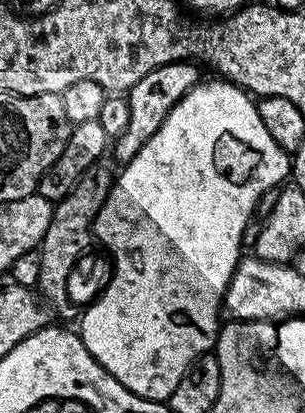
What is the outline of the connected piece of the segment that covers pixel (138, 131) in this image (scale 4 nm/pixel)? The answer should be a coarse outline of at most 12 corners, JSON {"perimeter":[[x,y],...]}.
{"perimeter":[[190,60],[157,66],[125,95],[118,164],[156,136],[200,75]]}

